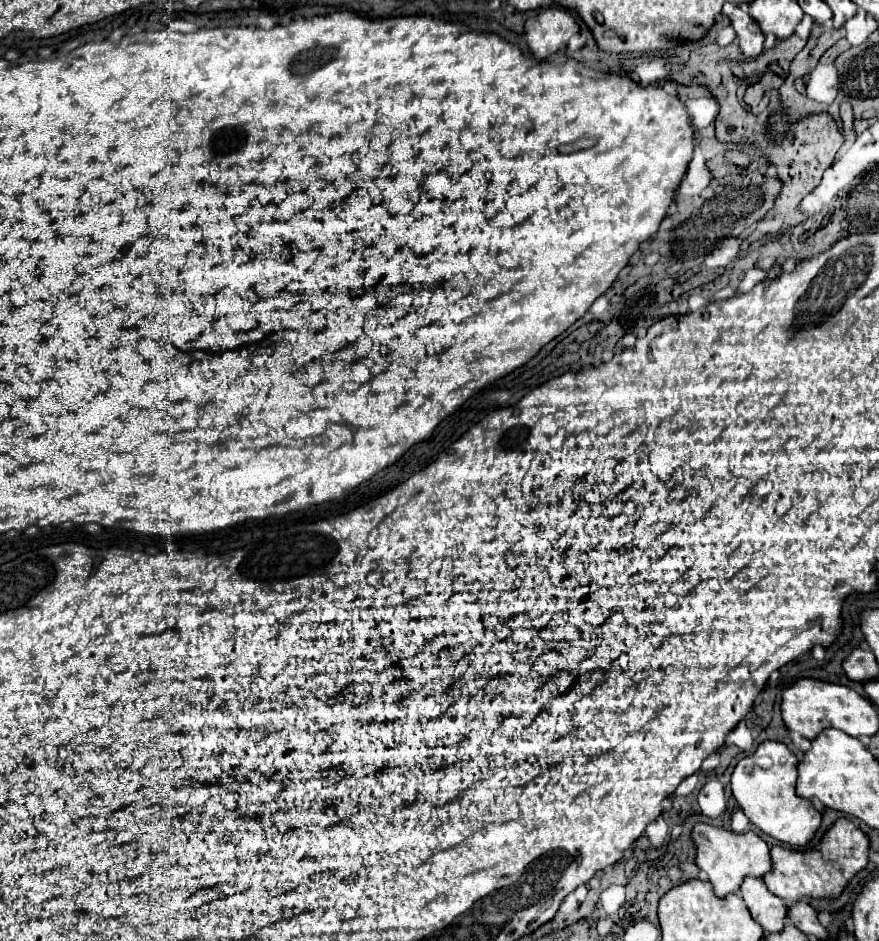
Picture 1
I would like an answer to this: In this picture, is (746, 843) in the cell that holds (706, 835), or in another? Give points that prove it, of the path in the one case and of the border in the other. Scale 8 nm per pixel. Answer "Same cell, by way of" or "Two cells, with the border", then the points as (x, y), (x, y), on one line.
Same cell, by way of (726, 837)

